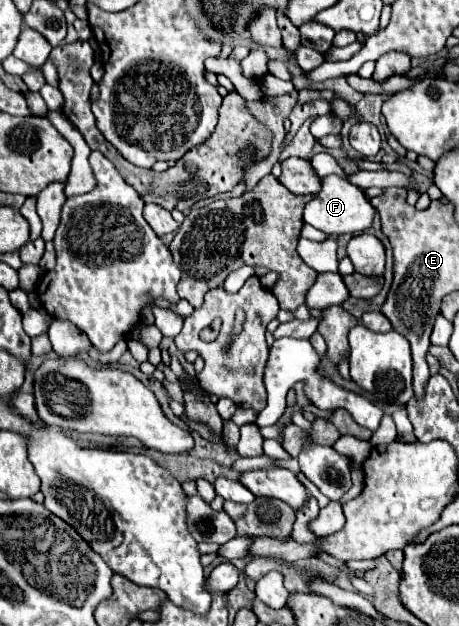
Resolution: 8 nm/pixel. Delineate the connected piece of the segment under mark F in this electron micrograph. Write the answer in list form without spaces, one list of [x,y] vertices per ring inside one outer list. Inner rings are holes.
[[[338,175],[324,177],[320,193],[304,207],[304,223],[312,225],[328,235],[364,233],[366,229],[370,229],[374,215],[376,215],[376,209],[370,205],[368,197],[362,193],[362,189],[348,183],[344,177],[338,177]]]

